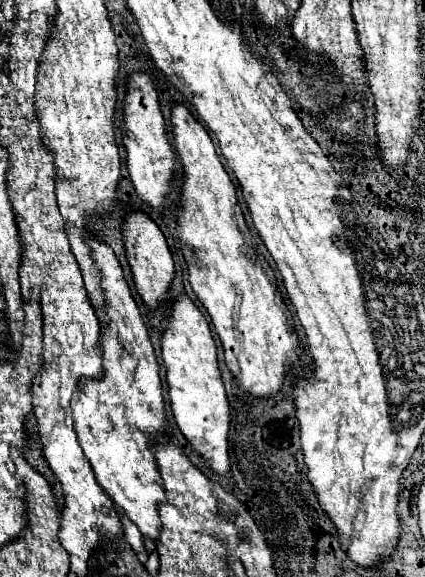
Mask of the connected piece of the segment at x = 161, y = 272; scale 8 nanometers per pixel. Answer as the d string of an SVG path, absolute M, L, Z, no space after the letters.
M133 211L133 213L129 213L129 217L125 219L125 225L123 225L123 241L125 241L127 261L129 261L131 271L133 271L135 287L137 287L141 299L145 301L147 307L159 309L165 303L165 297L171 289L171 281L175 277L173 255L167 247L167 241L163 237L163 233L159 231L159 227L145 213Z

